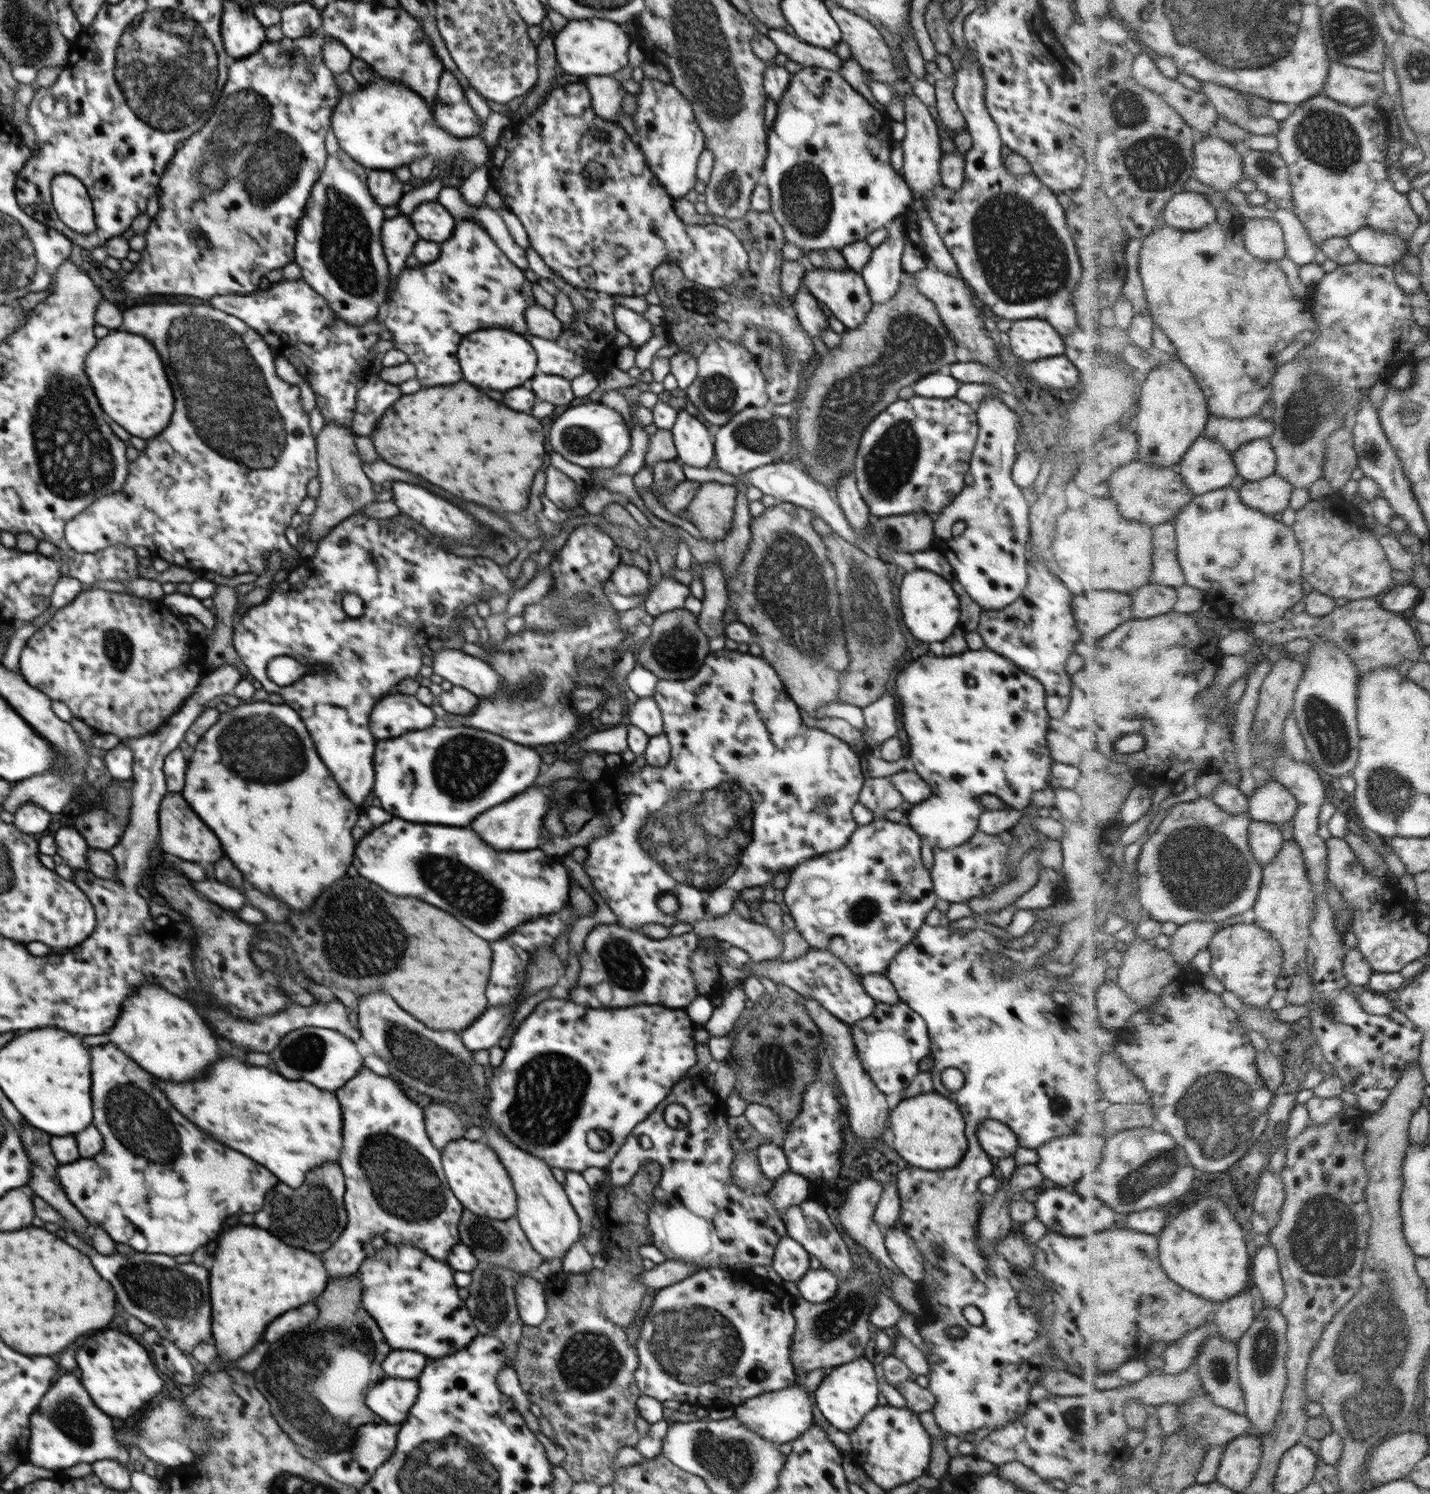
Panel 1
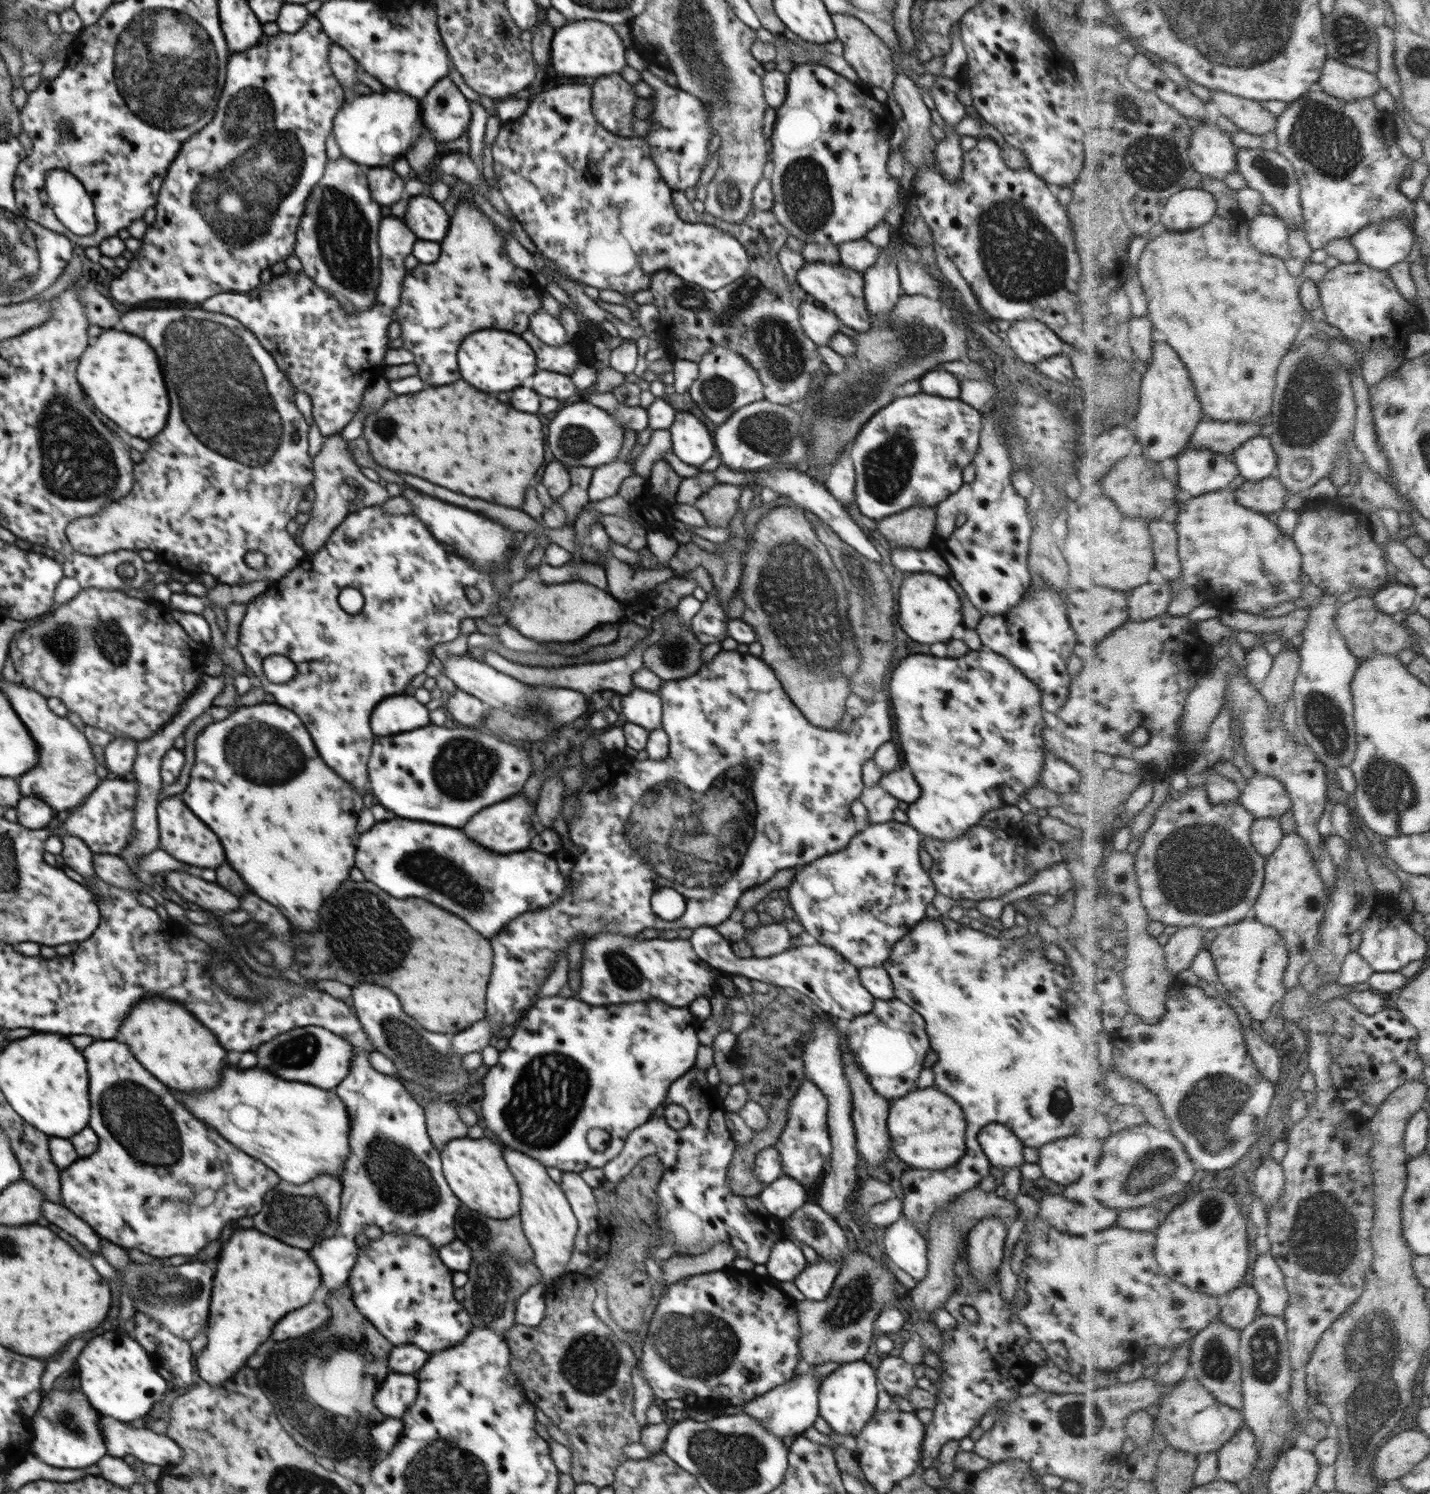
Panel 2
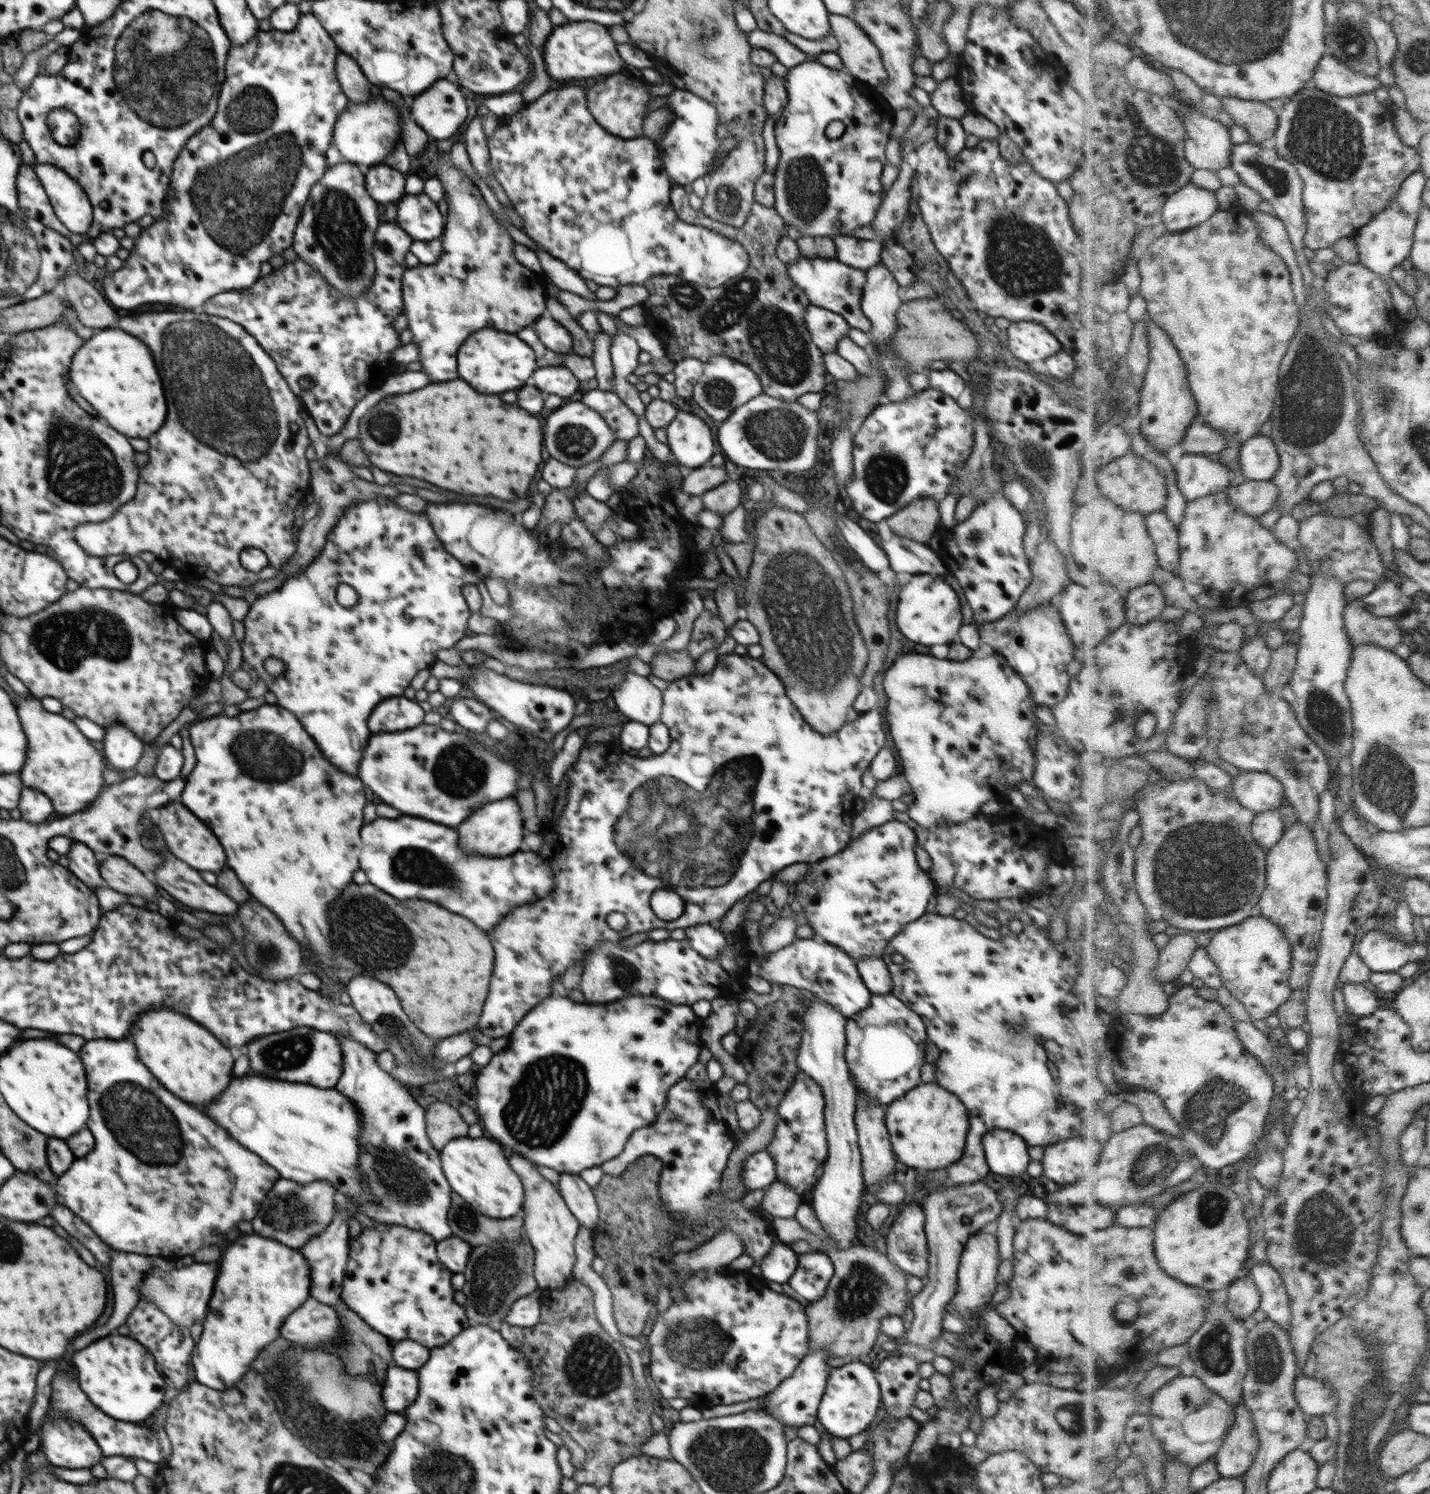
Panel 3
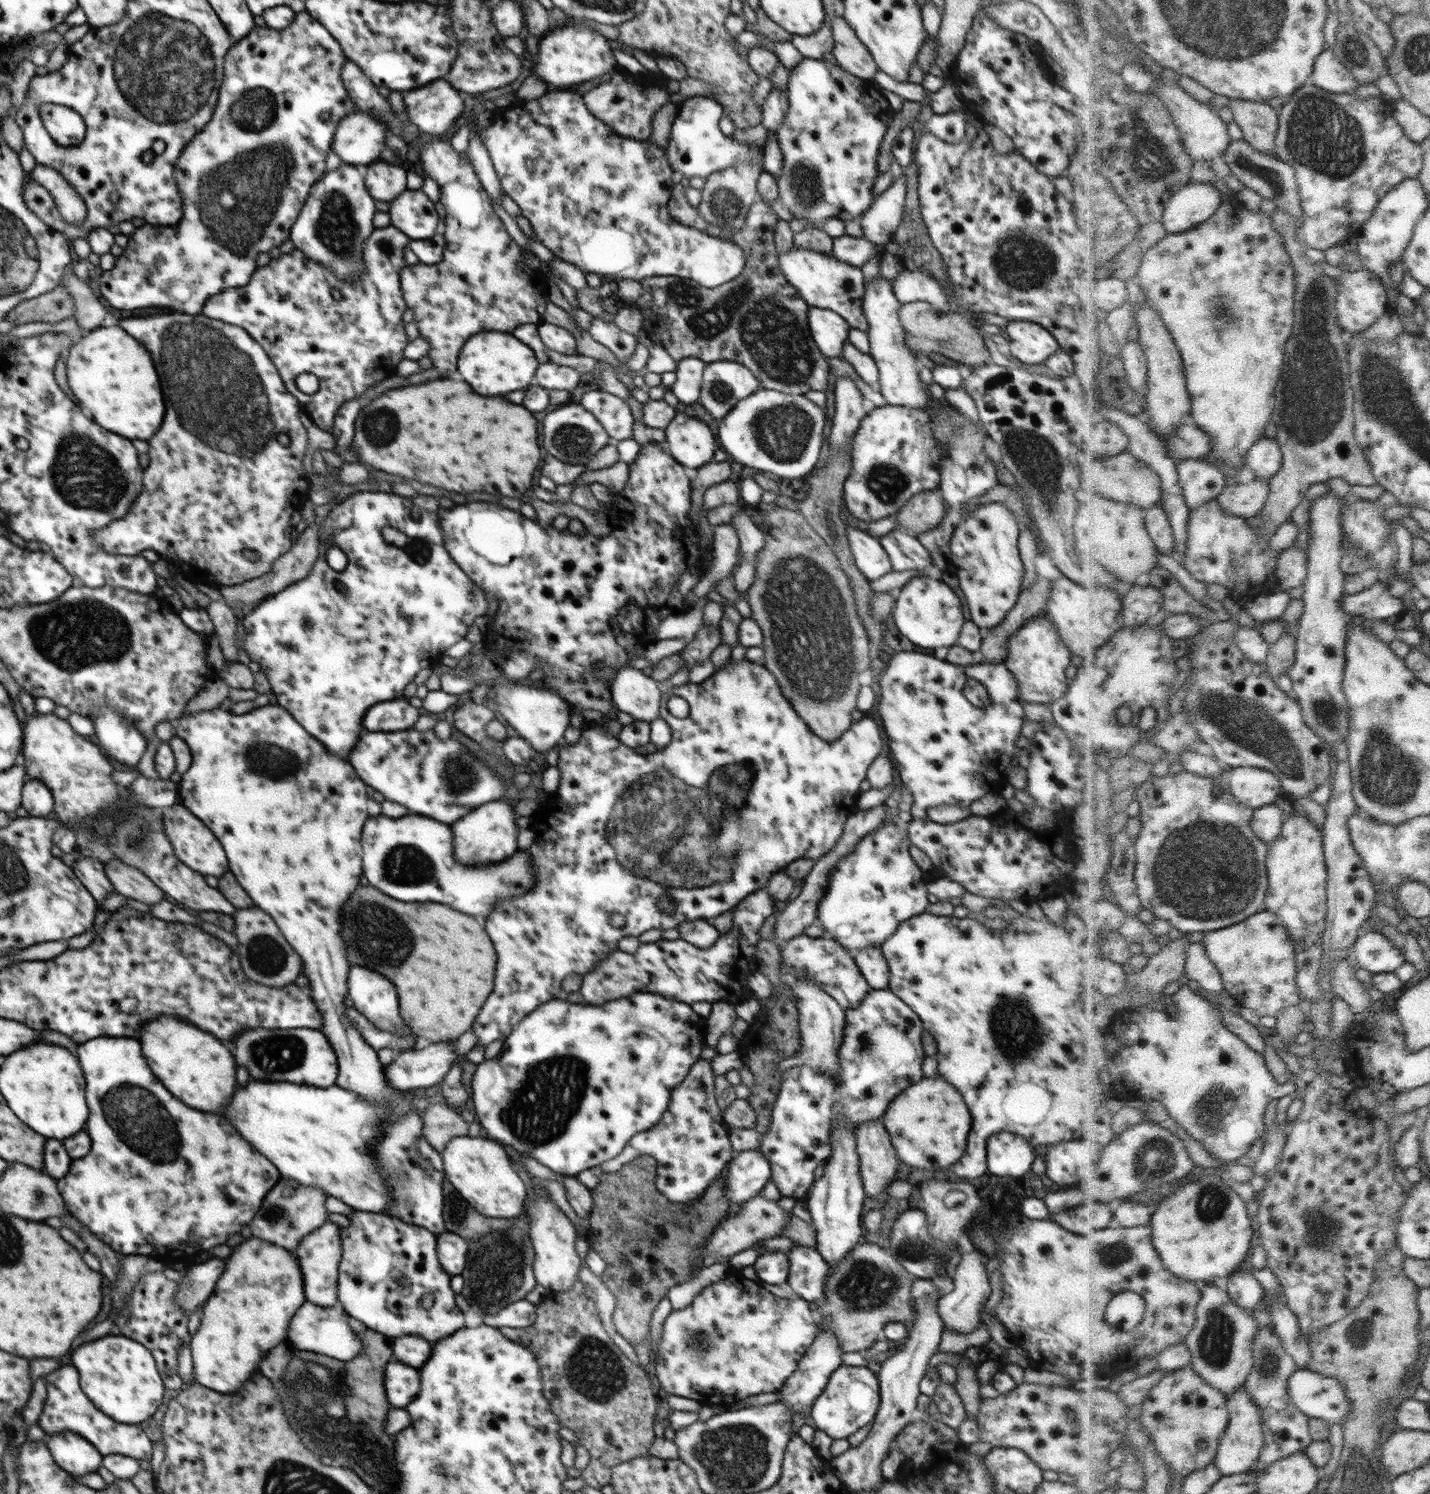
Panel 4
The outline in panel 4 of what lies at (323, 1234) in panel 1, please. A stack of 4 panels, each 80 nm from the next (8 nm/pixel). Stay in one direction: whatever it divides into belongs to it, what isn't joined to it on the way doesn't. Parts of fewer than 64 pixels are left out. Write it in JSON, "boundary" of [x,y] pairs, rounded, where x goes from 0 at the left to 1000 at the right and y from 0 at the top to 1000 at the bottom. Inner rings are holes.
{"boundary":[[[197,788],[185,802],[182,811],[175,817],[175,822],[178,827],[187,830],[193,834],[206,837],[210,831],[215,827],[224,822],[229,817],[228,809],[229,799],[225,796],[206,792],[204,790]]]}

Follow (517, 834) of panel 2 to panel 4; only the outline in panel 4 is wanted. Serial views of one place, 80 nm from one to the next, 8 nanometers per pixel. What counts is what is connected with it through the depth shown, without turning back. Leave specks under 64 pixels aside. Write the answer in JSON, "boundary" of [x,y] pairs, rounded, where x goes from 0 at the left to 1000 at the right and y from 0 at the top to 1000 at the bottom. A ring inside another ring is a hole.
{"boundary":[[[348,535],[348,537],[341,537],[333,541],[331,544],[326,545],[324,548],[322,548],[319,552],[316,552],[319,576],[330,580],[347,578],[353,576],[364,569],[361,563],[364,554],[361,552],[359,544],[355,536]]]}

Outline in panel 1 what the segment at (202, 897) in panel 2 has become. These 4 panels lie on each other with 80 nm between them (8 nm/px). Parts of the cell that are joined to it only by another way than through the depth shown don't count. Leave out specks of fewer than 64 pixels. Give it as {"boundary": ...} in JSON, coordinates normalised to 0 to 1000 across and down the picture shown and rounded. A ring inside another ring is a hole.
{"boundary":[[[145,588],[141,590],[135,590],[134,589],[134,592],[144,602],[148,602],[150,605],[160,610],[166,610],[172,605],[172,600],[168,594],[162,594],[161,592],[151,589],[151,588]]]}

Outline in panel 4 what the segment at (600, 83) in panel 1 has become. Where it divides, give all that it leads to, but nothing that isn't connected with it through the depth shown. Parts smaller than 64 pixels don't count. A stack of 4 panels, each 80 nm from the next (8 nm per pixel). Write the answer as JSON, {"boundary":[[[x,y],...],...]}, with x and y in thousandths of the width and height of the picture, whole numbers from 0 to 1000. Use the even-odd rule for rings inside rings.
{"boundary":[[[432,46],[425,55],[414,59],[408,64],[411,74],[422,81],[431,90],[441,93],[455,94],[455,82],[458,75],[467,70],[469,62],[466,62],[466,53],[455,48],[442,48]]]}

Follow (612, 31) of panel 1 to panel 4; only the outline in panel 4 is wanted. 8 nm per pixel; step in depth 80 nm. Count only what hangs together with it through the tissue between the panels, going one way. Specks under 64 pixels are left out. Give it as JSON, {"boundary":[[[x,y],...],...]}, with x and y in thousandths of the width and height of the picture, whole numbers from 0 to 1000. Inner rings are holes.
{"boundary":[[[411,16],[390,19],[387,21],[384,21],[377,28],[376,39],[373,39],[376,41],[373,42],[371,48],[378,51],[386,61],[400,60],[406,56],[420,52],[422,50],[428,50],[432,46],[432,41],[428,36],[425,27],[417,20],[413,20]]]}

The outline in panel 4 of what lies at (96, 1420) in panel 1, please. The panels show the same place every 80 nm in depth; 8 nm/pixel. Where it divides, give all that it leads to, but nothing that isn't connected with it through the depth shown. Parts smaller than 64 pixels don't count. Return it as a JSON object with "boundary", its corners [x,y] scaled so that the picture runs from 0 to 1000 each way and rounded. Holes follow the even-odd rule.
{"boundary":[[[42,958],[36,960],[31,966],[39,981],[52,989],[67,987],[71,981],[72,974],[52,959]]]}

